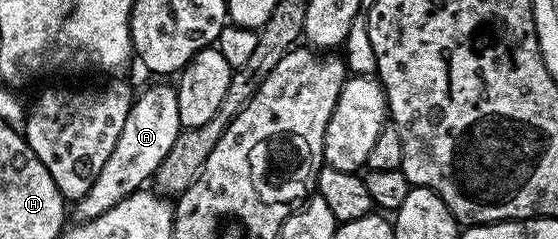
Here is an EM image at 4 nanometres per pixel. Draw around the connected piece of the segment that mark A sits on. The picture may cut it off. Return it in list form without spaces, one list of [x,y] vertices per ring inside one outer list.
[[[170,82],[158,83],[162,84],[154,84],[143,93],[140,92],[131,104],[124,130],[120,130],[120,138],[112,149],[108,162],[104,162],[100,174],[96,174],[96,182],[92,182],[88,194],[81,196],[73,205],[72,216],[75,221],[95,220],[100,218],[100,214],[112,210],[116,202],[124,202],[124,198],[139,191],[145,185],[142,183],[145,180],[147,183],[153,177],[160,162],[164,162],[164,157],[168,155],[168,150],[172,150],[172,142],[176,142],[178,133],[183,129],[178,89]]]

